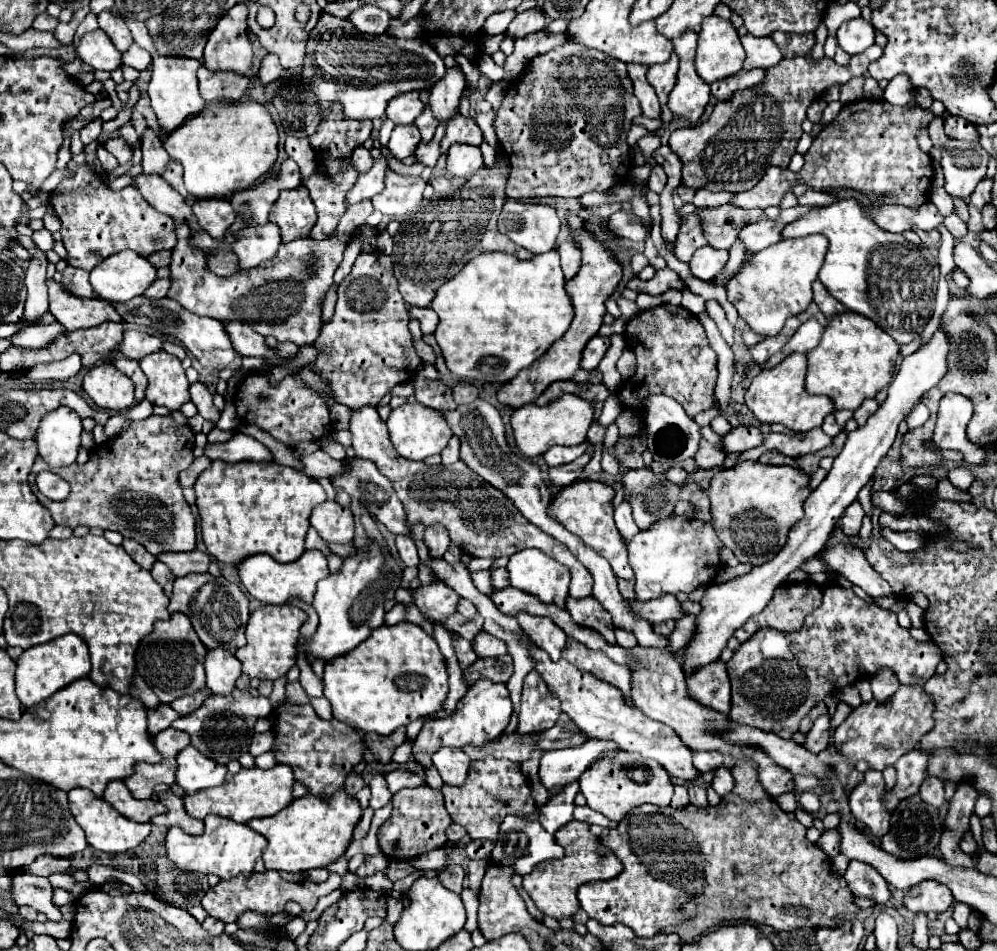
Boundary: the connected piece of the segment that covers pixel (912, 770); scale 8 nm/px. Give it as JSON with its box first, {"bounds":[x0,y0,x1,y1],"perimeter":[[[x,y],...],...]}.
{"bounds":[882,751,928,813],"perimeter":[[[910,751],[906,755],[902,755],[894,764],[897,771],[897,781],[892,789],[892,793],[882,797],[884,809],[888,813],[892,813],[900,801],[904,801],[906,797],[912,797],[918,793],[918,787],[922,785],[922,781],[926,779],[926,765],[928,765],[928,753],[924,751]]]}

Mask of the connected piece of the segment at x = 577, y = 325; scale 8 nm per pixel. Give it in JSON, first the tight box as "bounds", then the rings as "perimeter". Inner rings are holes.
{"bounds":[498,215,622,409],"perimeter":[[[566,215],[566,223],[572,229],[572,237],[578,243],[578,249],[582,253],[580,271],[576,273],[574,279],[570,279],[566,283],[566,291],[570,293],[572,305],[574,305],[574,321],[572,321],[570,329],[558,341],[554,341],[554,345],[542,357],[538,357],[530,367],[526,367],[522,373],[518,373],[518,377],[514,377],[506,385],[502,385],[502,389],[498,391],[498,401],[506,403],[514,409],[518,409],[526,403],[534,403],[538,399],[538,395],[550,383],[574,377],[574,373],[580,369],[582,351],[584,351],[586,343],[594,335],[598,335],[598,329],[602,327],[602,319],[608,313],[606,299],[616,291],[616,287],[622,279],[622,263],[610,253],[610,249],[604,243],[596,241],[594,235],[584,229],[584,219],[578,215]]]}

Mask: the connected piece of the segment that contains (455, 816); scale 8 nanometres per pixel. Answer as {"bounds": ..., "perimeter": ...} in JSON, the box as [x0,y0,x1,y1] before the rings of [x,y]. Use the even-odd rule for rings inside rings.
{"bounds":[442,757,536,843],"perimeter":[[[482,757],[472,761],[466,783],[460,787],[444,785],[442,793],[452,821],[460,823],[468,831],[470,839],[488,839],[492,843],[498,841],[498,829],[506,815],[524,817],[536,809],[532,793],[528,797],[528,779],[522,775],[520,765],[508,759]]]}

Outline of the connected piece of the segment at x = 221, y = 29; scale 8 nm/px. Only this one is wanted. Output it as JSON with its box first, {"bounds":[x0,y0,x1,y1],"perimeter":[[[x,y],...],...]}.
{"bounds":[204,3,252,75],"perimeter":[[[236,3],[214,27],[204,47],[204,65],[246,75],[252,65],[252,43],[246,27],[246,5]]]}

